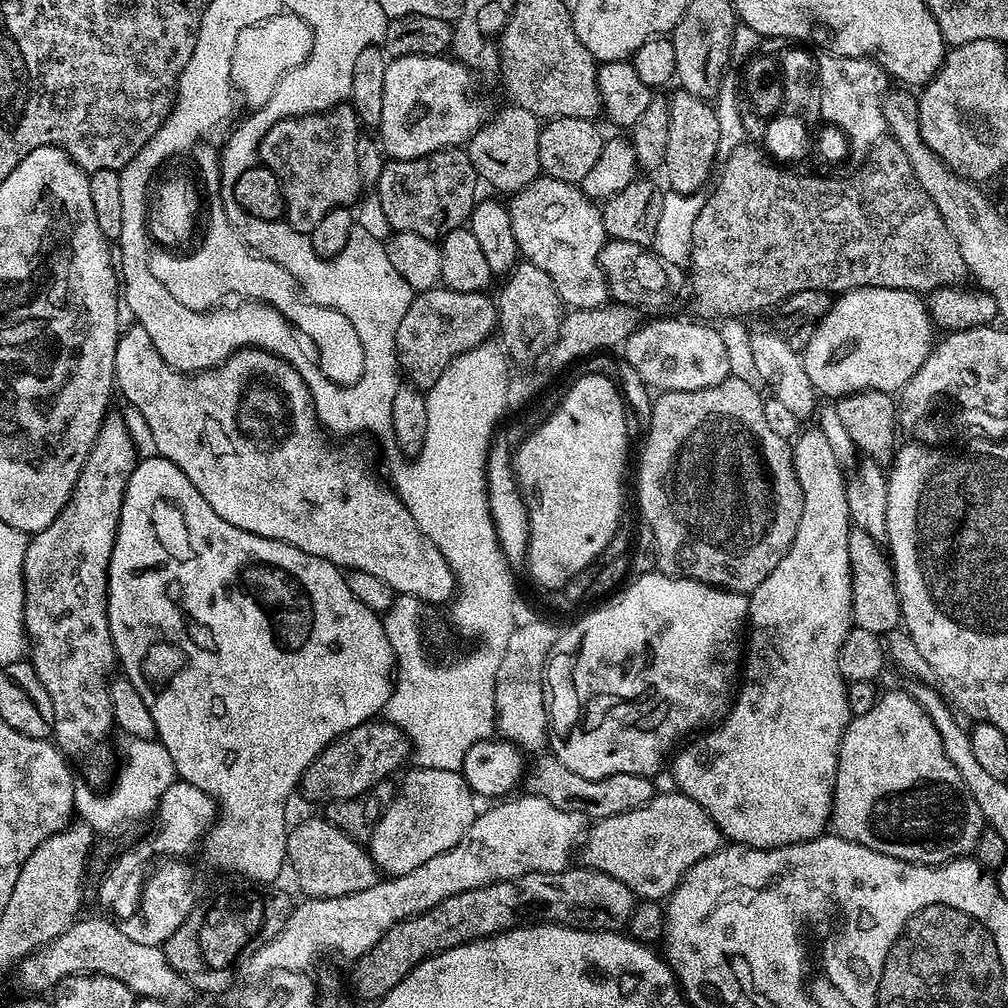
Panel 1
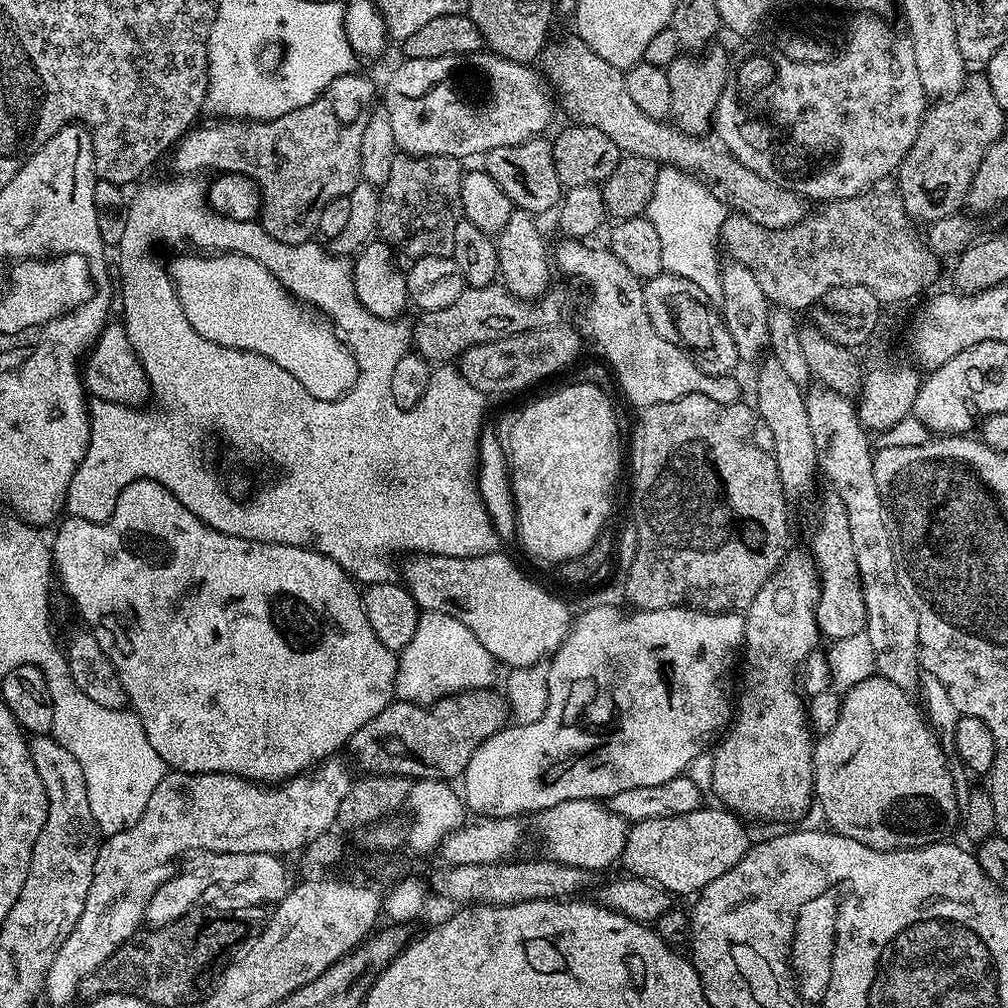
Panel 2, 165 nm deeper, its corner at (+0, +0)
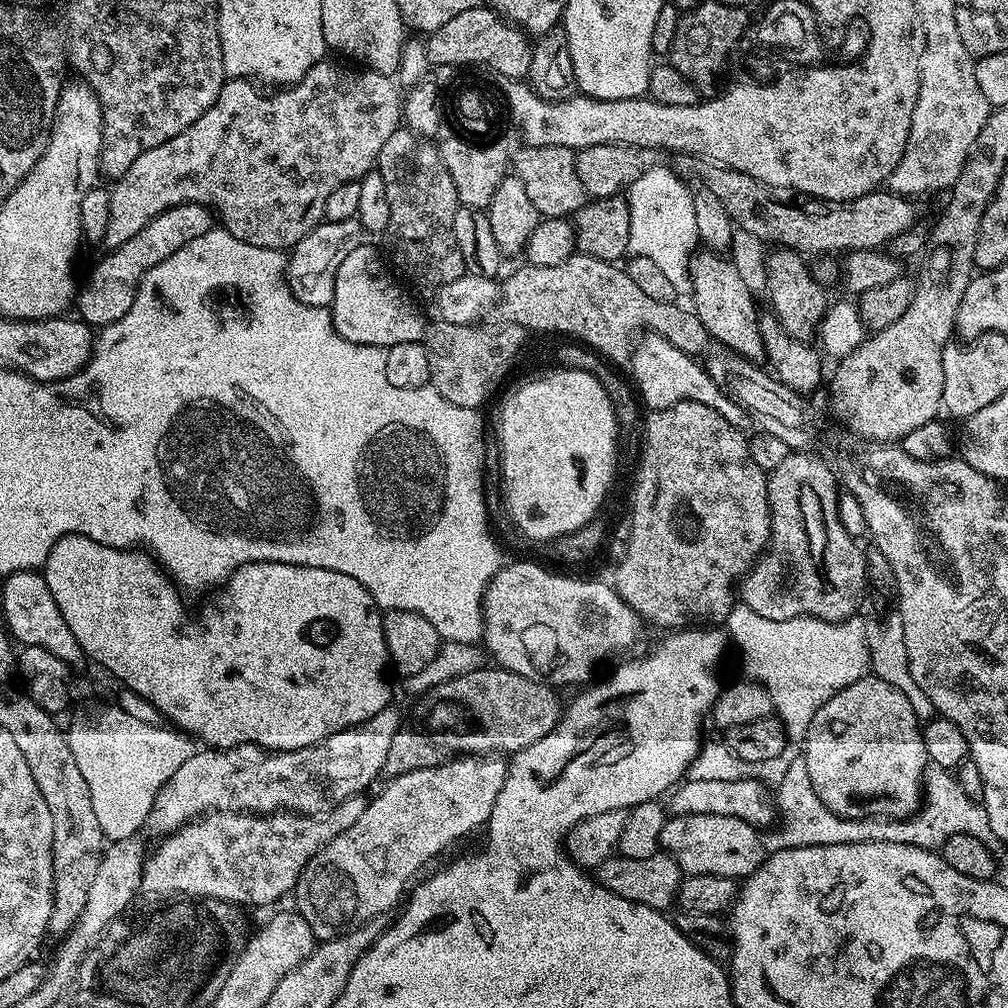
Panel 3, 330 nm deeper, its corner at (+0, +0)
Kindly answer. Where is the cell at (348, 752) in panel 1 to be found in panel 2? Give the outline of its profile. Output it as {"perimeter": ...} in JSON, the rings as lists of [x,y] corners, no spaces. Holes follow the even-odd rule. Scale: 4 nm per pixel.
{"perimeter":[[[492,688],[459,692],[427,706],[396,700],[352,735],[350,749],[364,774],[452,782],[455,776],[463,777],[470,758],[474,758],[474,750],[509,720],[508,701]]]}

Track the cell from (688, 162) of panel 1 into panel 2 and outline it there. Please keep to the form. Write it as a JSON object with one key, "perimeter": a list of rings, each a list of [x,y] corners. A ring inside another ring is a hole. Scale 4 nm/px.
{"perimeter":[[[709,46],[695,54],[681,54],[667,66],[670,78],[670,117],[671,123],[687,136],[709,135],[712,127],[712,115],[716,113],[718,98],[722,98],[722,90],[729,87],[728,52],[724,48]]]}

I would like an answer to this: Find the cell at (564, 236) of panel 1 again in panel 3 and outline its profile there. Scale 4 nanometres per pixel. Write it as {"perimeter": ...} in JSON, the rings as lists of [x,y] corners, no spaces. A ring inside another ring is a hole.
{"perimeter":[[[641,335],[636,341],[636,347],[632,349],[631,364],[631,379],[645,409],[669,408],[683,400],[702,402],[702,406],[718,410],[718,414],[722,414],[722,418],[726,418],[726,422],[730,422],[736,428],[748,430],[753,427],[753,417],[716,385],[714,378],[710,378],[707,367],[697,357],[688,356],[682,350],[678,350],[678,346],[671,344],[665,336]]]}

